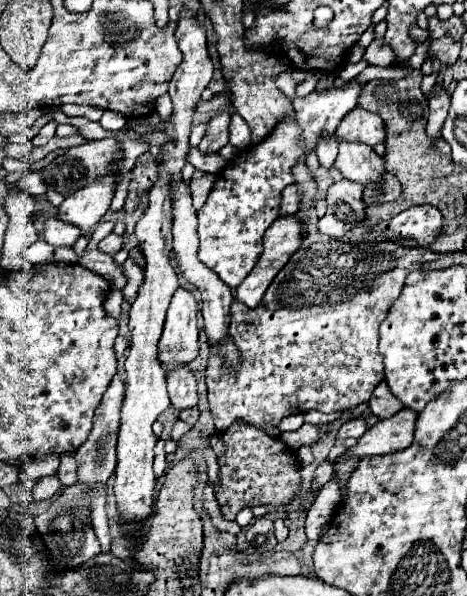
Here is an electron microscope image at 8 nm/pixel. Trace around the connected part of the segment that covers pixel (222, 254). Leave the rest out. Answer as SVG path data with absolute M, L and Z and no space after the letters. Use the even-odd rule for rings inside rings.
M349 80L349 82L341 84L341 86L333 86L333 88L319 90L319 92L313 90L305 98L295 98L293 100L295 120L285 120L285 122L277 124L275 130L261 144L253 144L253 146L241 150L227 164L227 168L217 174L215 186L213 186L213 190L211 190L205 206L197 212L197 216L199 216L199 226L197 226L199 250L197 250L197 256L229 288L237 288L245 280L245 276L251 272L251 268L255 266L255 262L257 262L257 258L259 258L259 254L263 250L261 238L263 238L265 230L271 226L271 222L277 220L277 216L279 216L281 192L283 192L283 188L287 184L293 184L293 178L291 178L291 172L289 172L291 166L297 162L297 158L301 156L301 152L309 152L309 150L313 150L317 146L317 138L335 134L335 128L341 122L341 118L357 106L357 98L359 98L359 94L361 94L363 88L365 88L365 82Z

